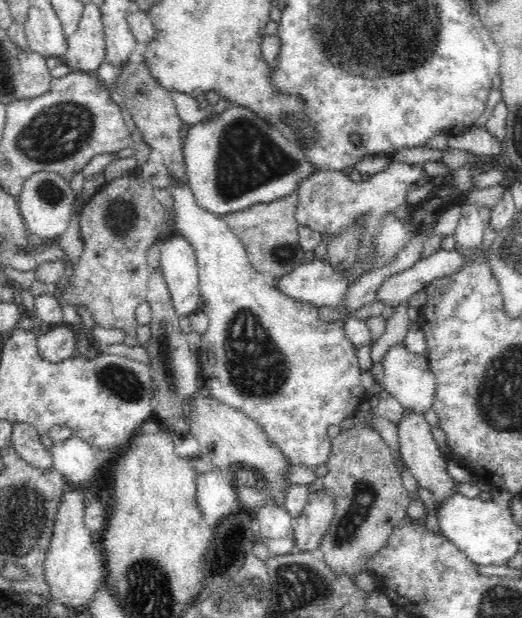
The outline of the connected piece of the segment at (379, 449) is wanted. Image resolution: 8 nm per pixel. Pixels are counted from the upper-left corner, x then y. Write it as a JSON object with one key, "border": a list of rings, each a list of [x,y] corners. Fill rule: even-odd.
{"border":[[[353,426],[333,439],[326,462],[328,474],[321,487],[334,497],[334,518],[319,549],[323,561],[336,573],[354,576],[366,570],[366,558],[386,546],[393,530],[407,519],[411,504],[399,466],[382,435],[368,426]]]}

